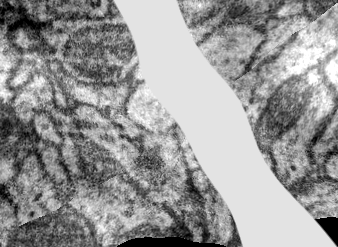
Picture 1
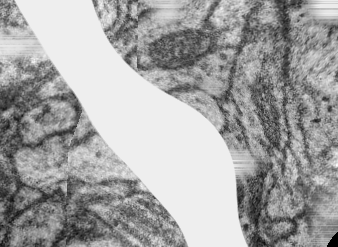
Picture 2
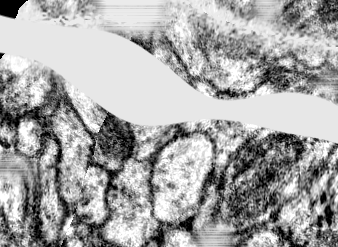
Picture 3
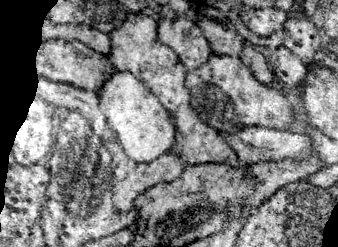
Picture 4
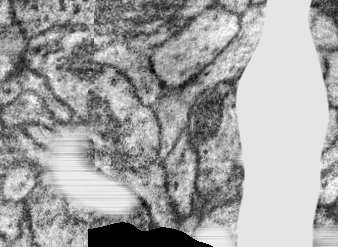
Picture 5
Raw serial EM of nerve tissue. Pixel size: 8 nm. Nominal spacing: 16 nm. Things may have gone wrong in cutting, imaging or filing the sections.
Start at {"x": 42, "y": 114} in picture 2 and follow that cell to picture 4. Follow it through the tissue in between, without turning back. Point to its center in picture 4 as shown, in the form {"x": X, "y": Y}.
{"x": 185, "y": 36}

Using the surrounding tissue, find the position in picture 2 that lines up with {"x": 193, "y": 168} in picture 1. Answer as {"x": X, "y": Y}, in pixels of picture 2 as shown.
{"x": 231, "y": 48}

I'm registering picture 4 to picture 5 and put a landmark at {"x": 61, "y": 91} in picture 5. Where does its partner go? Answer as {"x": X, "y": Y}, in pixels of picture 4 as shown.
{"x": 105, "y": 229}

